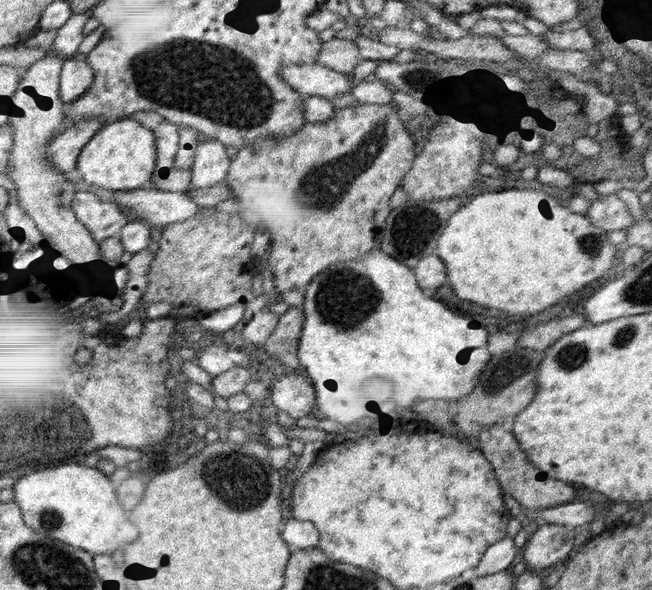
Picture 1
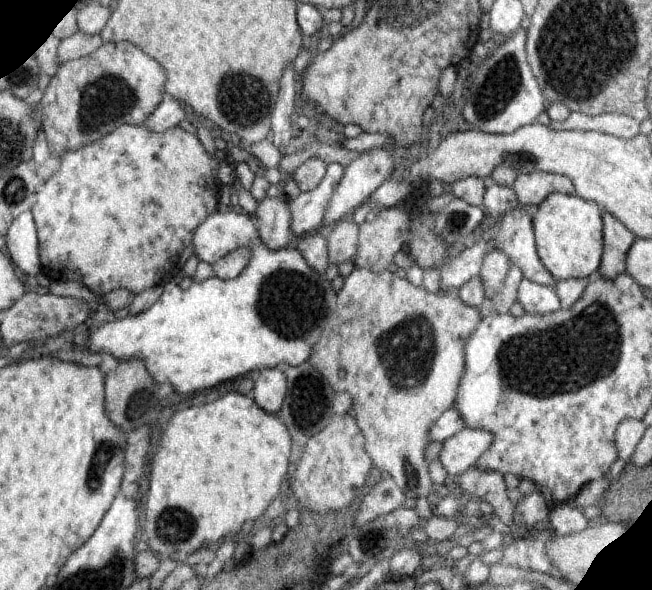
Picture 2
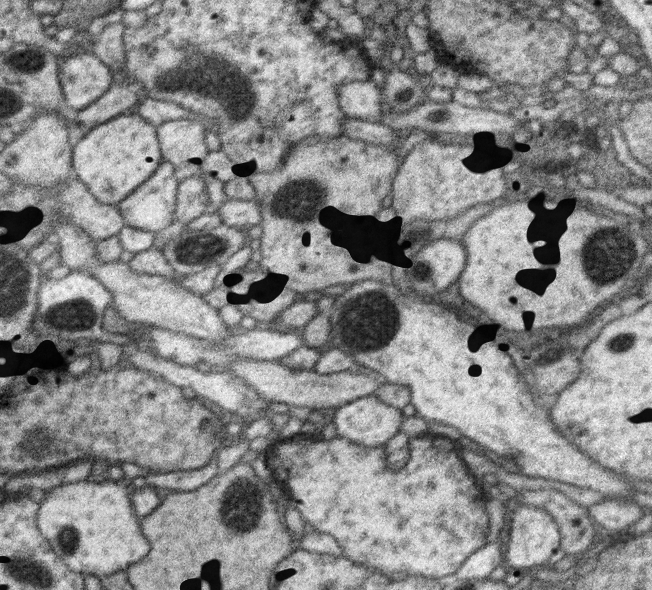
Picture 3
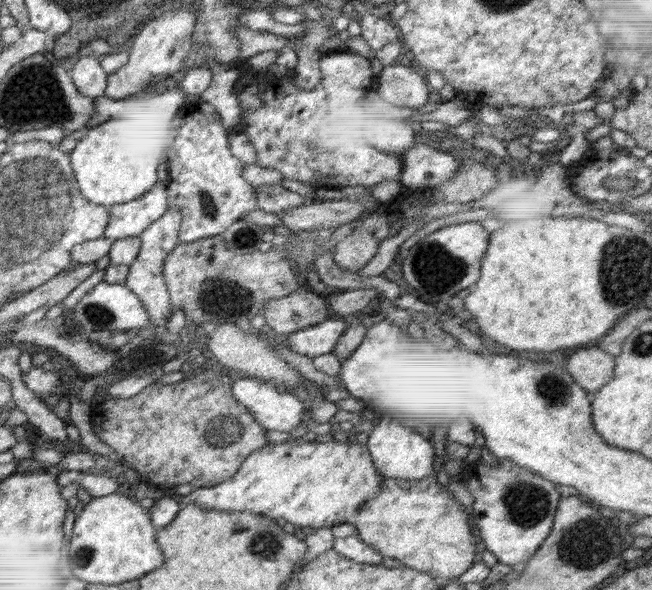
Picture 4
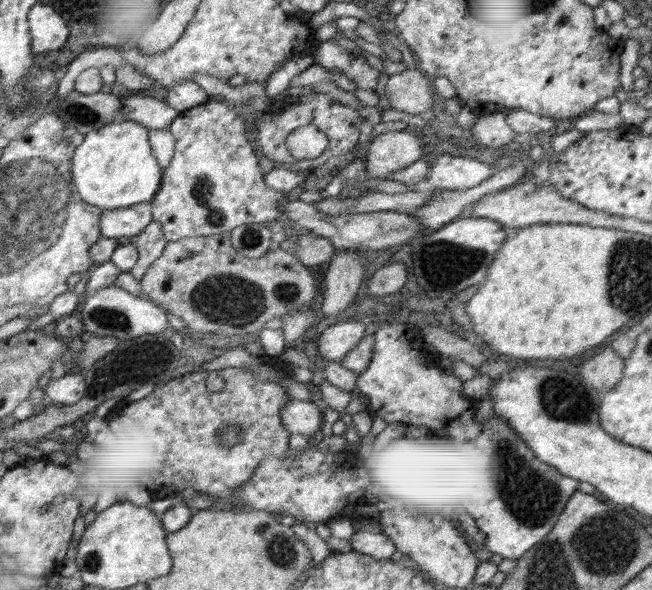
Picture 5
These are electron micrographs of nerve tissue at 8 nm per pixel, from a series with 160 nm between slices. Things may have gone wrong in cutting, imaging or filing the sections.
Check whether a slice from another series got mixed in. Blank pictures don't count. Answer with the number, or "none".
none

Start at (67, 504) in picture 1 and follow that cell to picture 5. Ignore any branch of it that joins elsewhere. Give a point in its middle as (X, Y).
(126, 545)

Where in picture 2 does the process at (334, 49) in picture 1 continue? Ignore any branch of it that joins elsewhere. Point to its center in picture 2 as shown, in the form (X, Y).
(489, 485)

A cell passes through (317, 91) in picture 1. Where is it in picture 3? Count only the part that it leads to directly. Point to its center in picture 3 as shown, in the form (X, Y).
(361, 100)

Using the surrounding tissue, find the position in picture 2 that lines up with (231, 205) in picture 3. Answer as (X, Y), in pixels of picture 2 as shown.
(457, 287)

